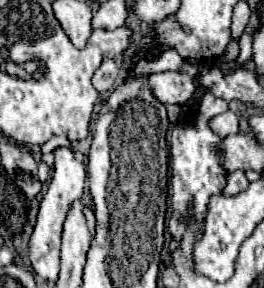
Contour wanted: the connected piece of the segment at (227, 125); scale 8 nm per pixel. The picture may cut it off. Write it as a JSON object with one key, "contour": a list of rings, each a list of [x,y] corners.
{"contour":[[[228,110],[228,112],[218,114],[216,118],[212,118],[210,120],[210,126],[214,128],[214,132],[218,136],[226,138],[228,134],[236,134],[238,132],[238,116],[232,110]]]}

